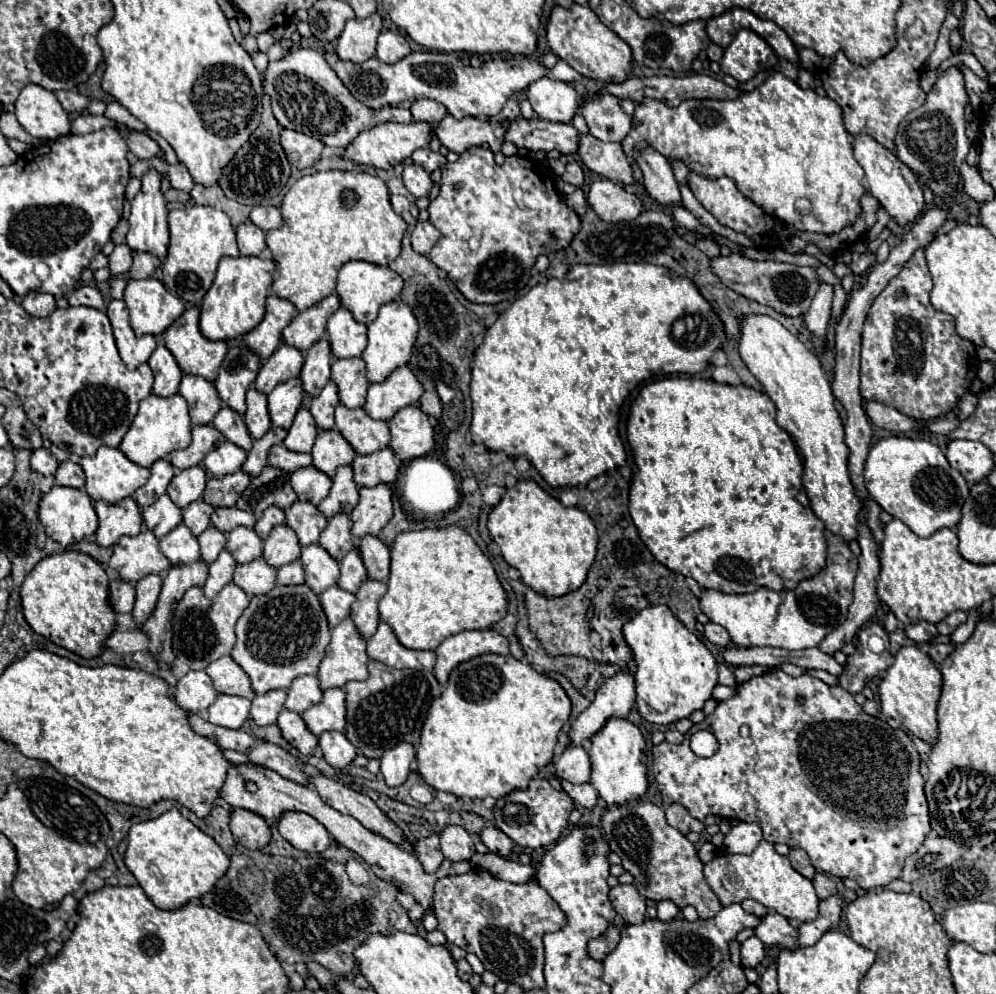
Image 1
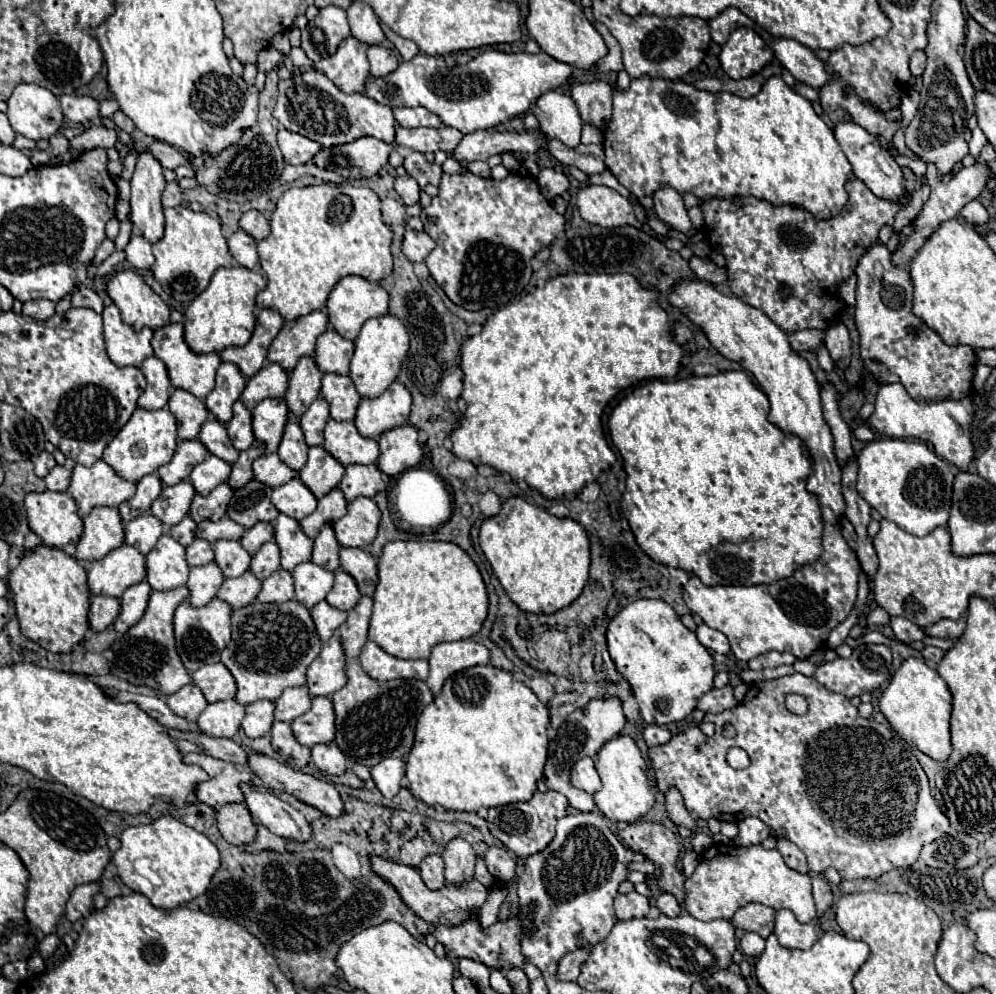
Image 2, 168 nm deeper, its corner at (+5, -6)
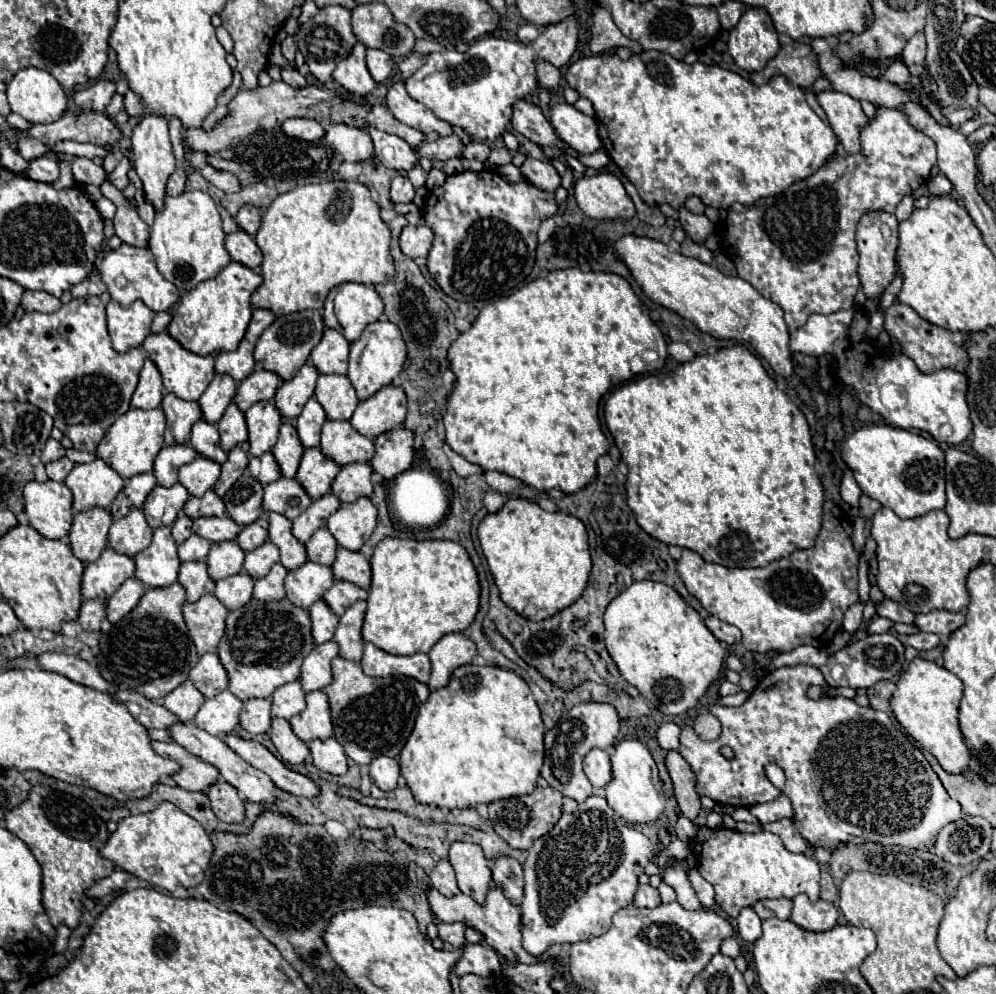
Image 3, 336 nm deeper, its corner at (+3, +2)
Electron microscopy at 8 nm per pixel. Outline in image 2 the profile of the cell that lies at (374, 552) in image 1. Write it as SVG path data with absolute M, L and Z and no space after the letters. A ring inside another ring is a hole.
M341 547L339 549L339 563L341 563L341 569L355 579L361 595L371 597L375 587L377 587L377 563L375 563L375 559L363 549Z

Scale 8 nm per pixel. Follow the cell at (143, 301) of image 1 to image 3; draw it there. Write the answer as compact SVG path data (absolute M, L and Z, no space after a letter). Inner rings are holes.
M121 245L115 251L109 251L99 267L101 279L107 285L107 291L111 295L111 299L115 299L119 305L127 307L133 305L137 299L141 299L149 309L153 309L155 313L159 311L169 311L175 301L179 299L179 289L169 283L155 267L155 257L149 249L137 249L137 247L129 247L129 245Z

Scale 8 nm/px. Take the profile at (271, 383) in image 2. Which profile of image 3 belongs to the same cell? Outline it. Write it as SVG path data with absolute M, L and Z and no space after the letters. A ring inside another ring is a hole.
M255 369L247 379L241 381L235 403L241 411L247 411L257 401L269 401L275 397L281 379L277 373L267 369Z

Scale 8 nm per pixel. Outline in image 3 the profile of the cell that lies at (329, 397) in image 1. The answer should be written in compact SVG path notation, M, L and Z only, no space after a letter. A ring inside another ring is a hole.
M311 397L301 415L297 417L297 431L299 431L299 439L303 443L303 447L317 447L319 439L321 439L321 427L327 421L323 405L319 405L319 401L315 401L315 397Z

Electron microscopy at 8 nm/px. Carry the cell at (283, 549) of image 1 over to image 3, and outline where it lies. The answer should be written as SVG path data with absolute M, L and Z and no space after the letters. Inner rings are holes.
M265 541L261 547L249 551L245 555L245 563L243 563L243 569L253 577L253 579L259 579L263 575L269 573L269 569L279 563L279 547L277 545L271 545L271 541Z

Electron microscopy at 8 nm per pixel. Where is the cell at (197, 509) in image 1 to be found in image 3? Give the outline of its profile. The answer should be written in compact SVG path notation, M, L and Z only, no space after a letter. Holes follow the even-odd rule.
M179 513L177 521L171 525L171 533L177 545L181 545L187 537L191 537L191 525L193 525L193 519L187 517L185 513Z

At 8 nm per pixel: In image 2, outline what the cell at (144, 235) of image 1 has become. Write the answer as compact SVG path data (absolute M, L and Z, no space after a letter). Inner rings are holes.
M149 151L139 153L131 179L131 219L151 243L163 237L161 193L165 185L161 163Z

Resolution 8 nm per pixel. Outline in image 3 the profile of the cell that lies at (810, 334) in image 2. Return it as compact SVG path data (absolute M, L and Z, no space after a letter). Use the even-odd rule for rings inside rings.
M855 307L837 311L831 315L811 315L803 327L791 333L789 349L793 353L805 353L811 357L821 357L831 353L837 361L837 377L841 383L853 387L863 405L871 411L883 415L887 425L899 429L919 429L927 431L935 441L945 441L947 445L963 443L971 431L973 423L967 405L967 377L965 373L943 369L931 375L923 375L915 363L899 355L895 359L871 357L867 353L865 339L867 317Z

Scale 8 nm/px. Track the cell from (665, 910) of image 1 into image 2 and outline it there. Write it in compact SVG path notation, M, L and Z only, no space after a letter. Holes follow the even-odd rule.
M665 891L657 897L657 907L659 907L661 913L665 913L667 917L677 917L677 915L683 911L683 907L681 907L681 903L675 899L675 895L665 893Z

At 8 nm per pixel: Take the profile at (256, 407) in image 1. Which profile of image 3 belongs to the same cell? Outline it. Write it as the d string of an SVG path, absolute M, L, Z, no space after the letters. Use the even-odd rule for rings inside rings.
M229 403L225 415L217 423L217 429L219 429L219 435L221 435L221 447L225 451L231 451L235 445L241 445L249 439L245 415L235 403Z

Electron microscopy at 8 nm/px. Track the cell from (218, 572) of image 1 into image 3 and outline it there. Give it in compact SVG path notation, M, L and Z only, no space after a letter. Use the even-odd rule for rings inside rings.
M187 561L181 565L179 583L187 591L187 601L195 603L199 597L215 591L215 581L207 573L205 561Z

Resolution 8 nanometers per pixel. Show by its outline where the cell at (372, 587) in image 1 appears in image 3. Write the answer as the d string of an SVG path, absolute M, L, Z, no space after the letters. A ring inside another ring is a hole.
M357 601L351 605L339 619L339 625L335 629L335 641L339 643L339 655L349 661L361 661L363 657L363 621L365 621L367 601Z

